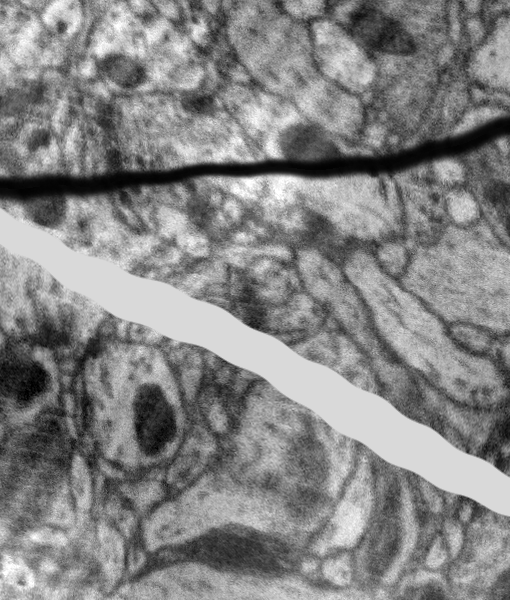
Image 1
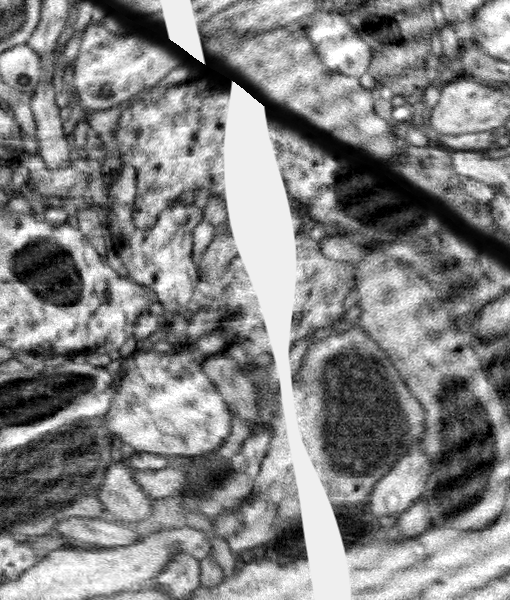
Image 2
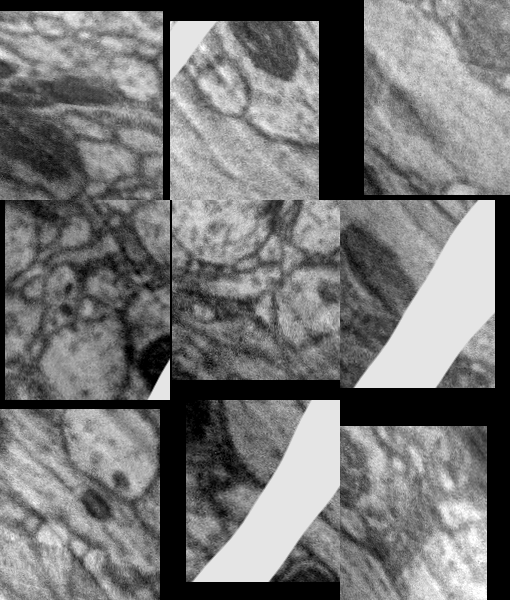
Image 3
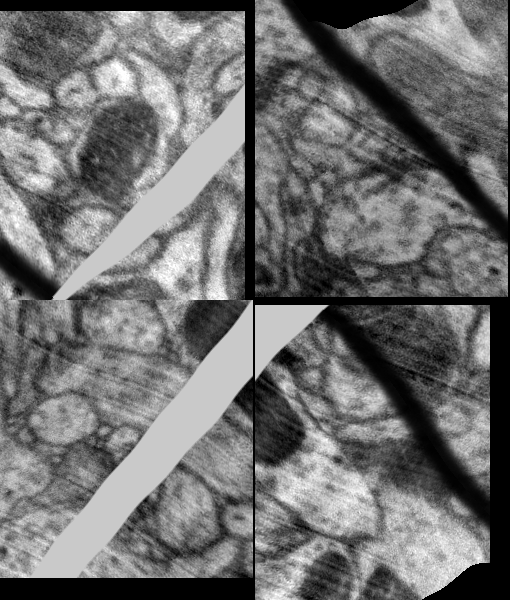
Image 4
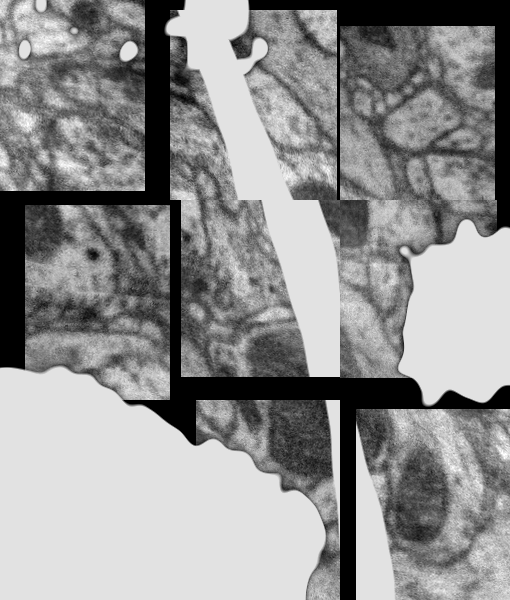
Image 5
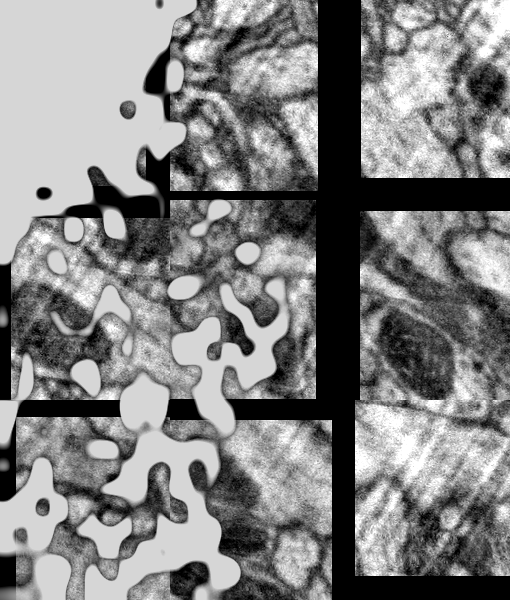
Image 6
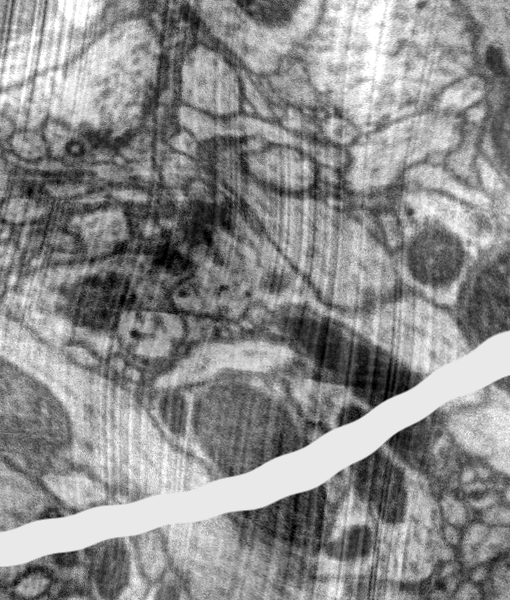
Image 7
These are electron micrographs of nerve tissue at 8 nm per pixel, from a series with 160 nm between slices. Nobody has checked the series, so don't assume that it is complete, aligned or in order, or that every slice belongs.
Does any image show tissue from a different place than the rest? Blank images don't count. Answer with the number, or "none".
none

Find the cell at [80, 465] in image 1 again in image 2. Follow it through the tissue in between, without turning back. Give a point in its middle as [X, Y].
[126, 499]

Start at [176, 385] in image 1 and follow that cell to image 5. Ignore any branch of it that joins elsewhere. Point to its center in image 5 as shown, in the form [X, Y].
[137, 392]

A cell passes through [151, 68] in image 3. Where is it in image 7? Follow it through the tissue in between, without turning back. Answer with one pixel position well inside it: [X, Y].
[27, 145]

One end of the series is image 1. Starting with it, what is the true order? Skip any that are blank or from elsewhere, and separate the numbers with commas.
1, 2, 5, 4, 7, 6, 3

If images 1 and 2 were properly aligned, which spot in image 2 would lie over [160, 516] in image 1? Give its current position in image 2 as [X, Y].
[233, 508]

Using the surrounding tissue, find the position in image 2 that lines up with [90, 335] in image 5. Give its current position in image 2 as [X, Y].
[112, 367]

